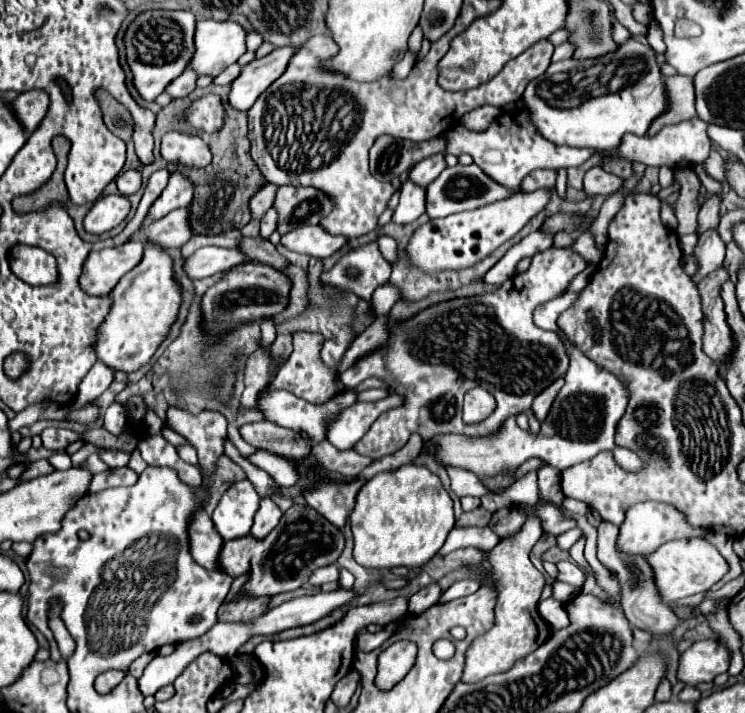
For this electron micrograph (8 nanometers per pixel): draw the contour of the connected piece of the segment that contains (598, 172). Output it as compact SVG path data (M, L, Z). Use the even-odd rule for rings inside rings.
M601 166L591 168L591 170L585 174L585 178L583 178L583 190L585 190L587 196L597 196L597 194L609 196L609 194L617 192L621 184L623 184L621 178L605 172Z

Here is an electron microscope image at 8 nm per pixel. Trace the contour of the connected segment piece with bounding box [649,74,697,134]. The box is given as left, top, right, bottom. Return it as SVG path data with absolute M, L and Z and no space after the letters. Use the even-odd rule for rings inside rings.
M679 74L667 76L667 78L663 78L663 84L665 84L665 92L667 92L667 110L653 120L649 134L655 134L665 124L677 124L677 122L693 118L697 114L692 78Z

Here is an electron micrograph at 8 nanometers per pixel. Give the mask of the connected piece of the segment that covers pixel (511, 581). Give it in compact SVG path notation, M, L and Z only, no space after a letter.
M531 514L525 526L515 536L501 540L491 550L489 560L497 586L495 626L489 632L475 638L475 642L469 646L461 682L479 682L485 676L507 672L517 660L537 650L549 638L549 626L537 612L537 602L541 596L541 588L545 584L545 576L529 562L529 550L535 546L541 534L543 534L541 520L535 514Z

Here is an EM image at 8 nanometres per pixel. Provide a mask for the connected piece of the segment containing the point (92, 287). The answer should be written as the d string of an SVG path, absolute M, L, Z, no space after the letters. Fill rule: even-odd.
M127 240L117 248L91 252L85 260L79 286L89 296L107 296L123 274L133 270L143 256L139 240Z

